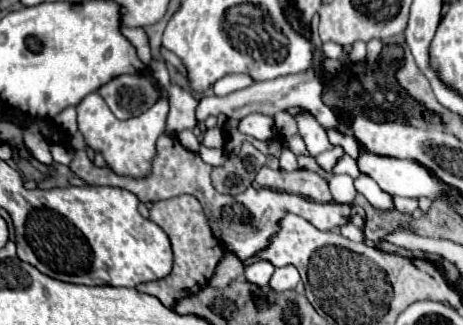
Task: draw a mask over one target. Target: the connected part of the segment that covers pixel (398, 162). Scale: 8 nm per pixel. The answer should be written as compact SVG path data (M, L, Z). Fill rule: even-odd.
M357 141L357 145L359 145L359 157L357 157L357 167L359 167L359 171L361 171L363 175L369 175L369 177L371 177L371 179L373 179L373 181L375 181L375 183L383 189L383 191L387 191L387 193L391 193L391 195L399 195L399 197L431 197L431 199L443 199L443 191L445 191L445 187L447 187L447 185L445 185L445 183L441 183L435 175L431 175L431 173L429 173L423 165L419 165L419 163L415 163L415 161L405 161L405 159L395 159L395 157L385 157L385 155L371 153L371 151L369 151L365 145L361 145L359 141Z

